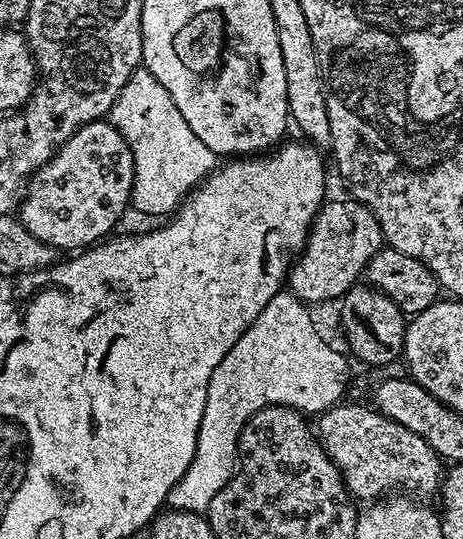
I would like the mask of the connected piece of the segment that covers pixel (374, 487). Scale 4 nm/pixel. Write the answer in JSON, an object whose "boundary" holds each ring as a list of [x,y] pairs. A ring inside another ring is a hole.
{"boundary":[[[339,402],[317,417],[316,435],[322,442],[322,448],[340,470],[346,490],[355,501],[377,502],[391,494],[413,494],[418,498],[426,498],[422,496],[430,496],[433,492],[435,495],[439,491],[444,475],[444,464],[432,450],[432,446],[428,446],[428,442],[420,438],[420,434],[412,434],[412,430],[383,416],[373,407],[365,408],[362,404],[346,403]]]}

